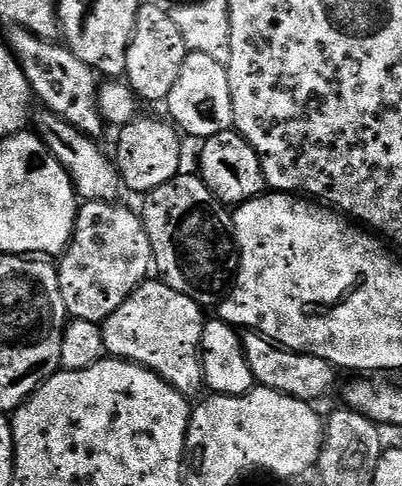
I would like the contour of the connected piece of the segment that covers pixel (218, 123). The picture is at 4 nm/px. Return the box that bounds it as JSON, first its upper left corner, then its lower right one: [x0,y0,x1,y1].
[164,51,234,139]

